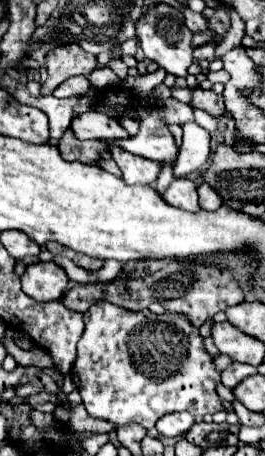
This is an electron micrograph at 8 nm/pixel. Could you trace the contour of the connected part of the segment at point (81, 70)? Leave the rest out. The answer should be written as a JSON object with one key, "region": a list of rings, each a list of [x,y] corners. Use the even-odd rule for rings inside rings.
{"region":[[[61,44],[45,56],[47,80],[43,84],[43,94],[51,94],[61,82],[73,76],[89,76],[97,68],[97,58],[85,52],[79,44]]]}

